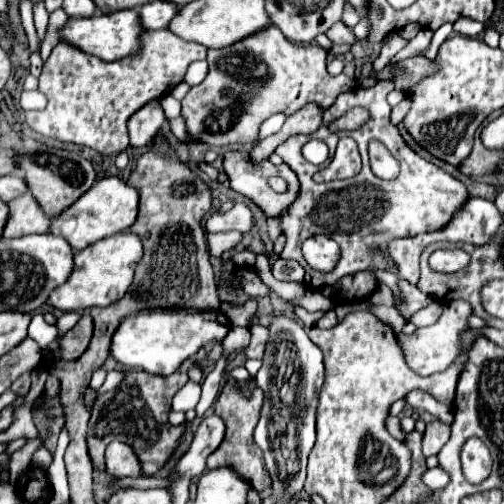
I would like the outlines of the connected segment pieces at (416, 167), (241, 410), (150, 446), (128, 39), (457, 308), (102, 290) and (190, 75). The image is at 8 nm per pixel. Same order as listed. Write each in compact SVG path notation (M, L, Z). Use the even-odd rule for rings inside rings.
M383 79L371 89L353 89L353 91L341 93L341 97L337 97L337 101L325 111L323 123L315 133L291 137L285 143L281 143L275 151L297 173L299 183L301 183L301 193L297 195L297 201L285 213L281 213L281 219L279 219L281 231L287 237L287 243L285 243L285 249L281 251L281 257L283 259L295 259L297 263L301 263L305 267L305 273L307 273L305 283L311 289L319 289L323 285L333 285L335 281L339 281L341 277L345 277L349 273L357 273L357 271L371 269L371 267L381 269L381 265L385 265L385 259L379 253L373 251L375 245L385 247L389 243L389 239L393 239L393 237L409 237L409 235L431 233L431 231L443 229L451 221L455 211L469 197L469 193L465 191L465 185L459 179L451 177L443 169L425 161L423 157L419 157L415 151L411 151L405 145L397 127L391 125L391 121L389 121L391 107L387 103L387 95L393 89L395 89L393 81ZM353 107L365 107L369 111L369 117L371 117L361 129L349 133L359 145L363 169L361 169L359 175L355 175L349 181L337 181L337 183L331 183L331 187L315 187L311 177L320 170L320 167L305 161L301 147L311 139L324 140L330 152L329 164L336 150L338 136L337 133L331 133L327 126L329 123L333 123L337 117L345 115ZM371 139L379 139L389 149L389 153L399 161L401 173L399 173L397 179L393 179L393 181L379 179L369 169L367 143ZM289 217L291 217L291 221L299 223L299 233L295 237L293 237L293 231L291 231L291 237L289 237ZM313 235L325 235L325 237L329 237L329 239L333 239L341 245L341 259L331 273L321 273L321 271L311 269L301 255L301 243L307 237L313 237Z
M231 379L231 381L225 383L225 387L223 387L223 391L221 391L217 403L215 403L215 413L223 417L225 427L227 427L227 433L225 433L225 441L221 443L221 447L207 459L207 469L231 467L241 477L245 477L247 483L253 489L257 489L257 491L263 491L263 489L271 487L271 477L269 477L267 469L265 469L263 453L261 453L261 449L253 441L253 429L255 429L255 423L259 421L263 399L265 399L265 395L263 395L261 389L253 389L251 399L247 399L235 387L235 379Z
M183 361L183 363L185 365L179 365L177 373L169 377L157 377L143 371L127 371L123 381L115 389L97 397L91 411L91 419L89 419L89 431L87 431L89 455L97 469L101 471L105 469L103 453L105 453L105 447L115 439L129 443L135 449L143 467L143 475L153 475L167 463L173 449L177 447L179 437L185 431L185 425L173 427L167 421L173 395L189 381L187 377L189 361Z
M115 11L109 15L93 15L93 17L77 17L77 19L69 17L61 29L59 39L81 49L87 55L99 57L103 61L117 61L139 51L137 37L141 35L141 31L143 27L135 11Z
M457 299L447 303L439 321L429 327L417 329L413 333L413 347L409 343L409 335L405 333L397 333L401 351L405 355L405 361L409 367L415 369L417 375L431 375L435 371L444 371L459 356L462 351L460 348L460 336L463 331L470 329L467 325L469 317L472 315L472 309L467 301Z
M117 233L117 237L107 237L105 241L97 241L89 245L89 249L81 249L73 255L73 273L69 279L53 289L49 295L49 305L61 311L85 311L89 307L107 307L113 301L119 301L133 281L135 265L143 257L141 239L133 233Z
M195 61L189 65L189 71L185 75L187 85L199 85L207 77L207 61Z

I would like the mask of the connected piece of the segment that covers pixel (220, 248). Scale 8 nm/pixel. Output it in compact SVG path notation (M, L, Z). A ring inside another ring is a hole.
M229 231L229 233L209 233L207 241L209 241L209 251L213 257L221 257L225 251L231 251L237 243L239 243L239 235L235 235L237 231Z

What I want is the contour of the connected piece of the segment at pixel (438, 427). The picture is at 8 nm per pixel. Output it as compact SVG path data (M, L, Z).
M431 421L427 423L427 429L423 433L423 455L437 455L441 447L449 441L449 425L441 421Z

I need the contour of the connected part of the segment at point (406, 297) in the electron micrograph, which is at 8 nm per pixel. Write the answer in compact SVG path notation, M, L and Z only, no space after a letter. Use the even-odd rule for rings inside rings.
M399 281L399 287L403 291L403 299L401 299L401 305L397 305L397 307L399 307L399 311L401 311L401 315L405 319L411 317L415 311L419 311L419 309L427 307L429 303L433 303L433 299L429 295L421 293L415 285L409 285L405 281Z

